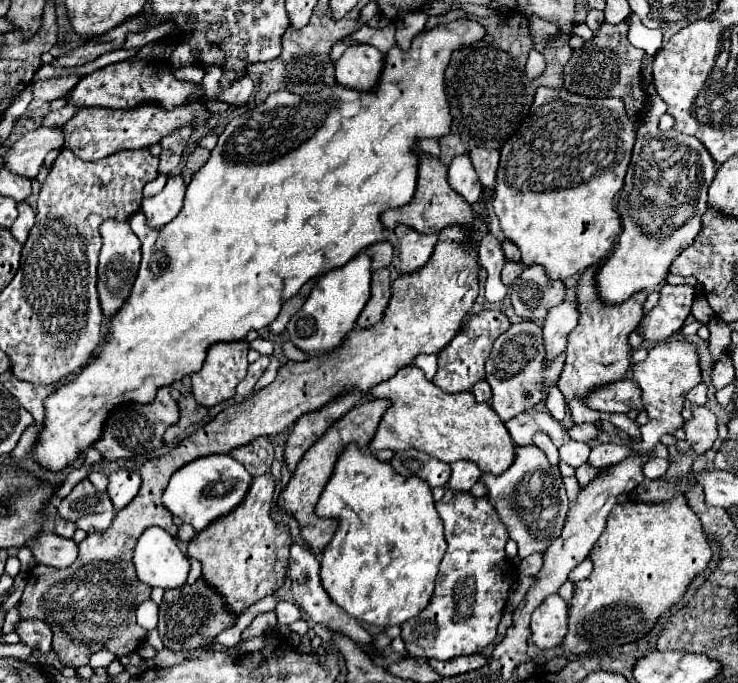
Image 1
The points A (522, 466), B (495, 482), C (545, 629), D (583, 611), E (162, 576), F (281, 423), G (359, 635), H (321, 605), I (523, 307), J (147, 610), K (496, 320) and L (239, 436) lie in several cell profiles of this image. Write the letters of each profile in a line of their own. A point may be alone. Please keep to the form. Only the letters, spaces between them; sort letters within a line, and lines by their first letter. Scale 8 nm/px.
A B
C
D
E
F L
G H
I
J
K

